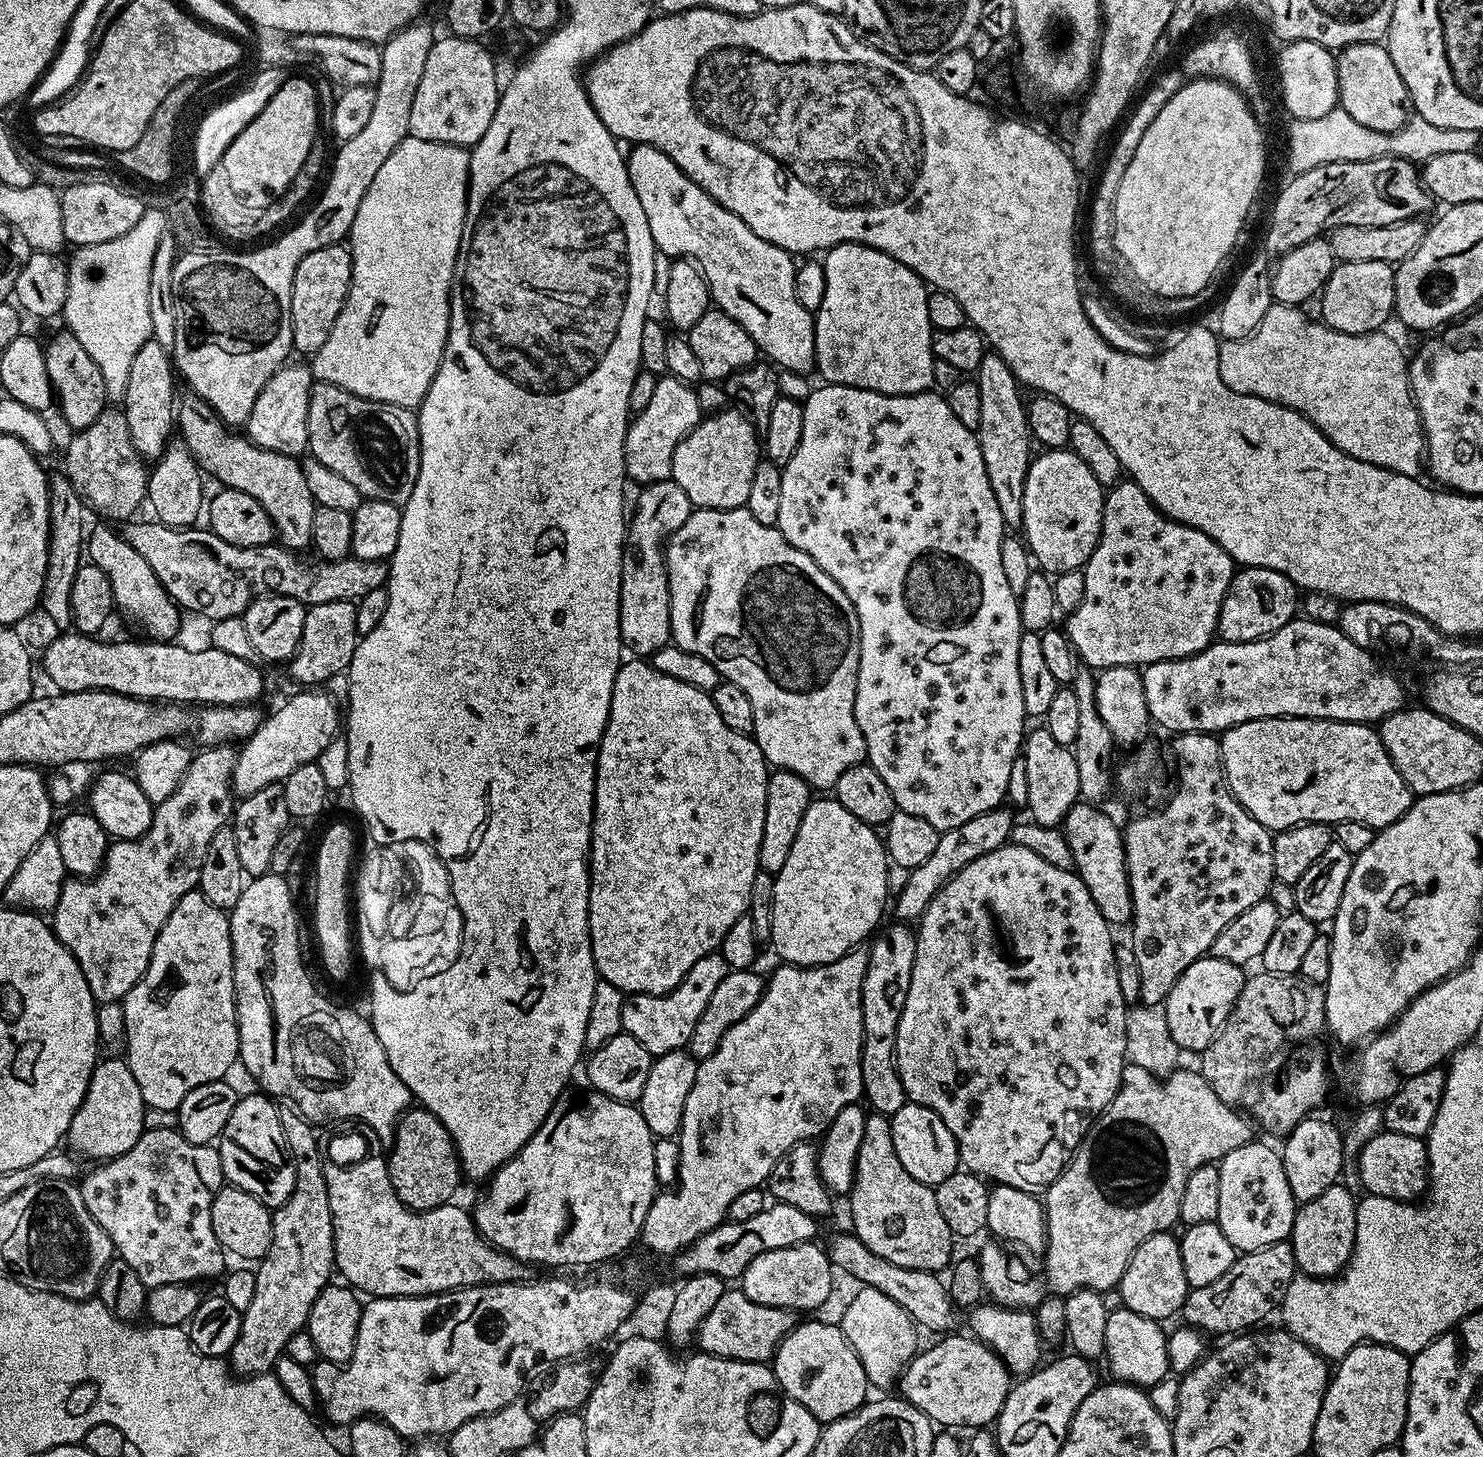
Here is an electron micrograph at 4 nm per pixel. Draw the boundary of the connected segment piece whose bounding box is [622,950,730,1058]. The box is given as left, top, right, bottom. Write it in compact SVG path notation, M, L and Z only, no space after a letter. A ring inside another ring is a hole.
M719 950L706 954L690 966L690 970L685 974L684 981L676 988L662 993L660 996L651 996L645 992L628 994L624 997L622 1006L622 1030L626 1034L633 1036L647 1050L653 1058L670 1054L672 1051L684 1050L688 1047L690 1034L694 1034L694 1026L698 1026L698 1018L702 1018L702 1010L706 1010L710 998L714 994L714 989L722 983L722 978L730 971L726 958L722 958Z

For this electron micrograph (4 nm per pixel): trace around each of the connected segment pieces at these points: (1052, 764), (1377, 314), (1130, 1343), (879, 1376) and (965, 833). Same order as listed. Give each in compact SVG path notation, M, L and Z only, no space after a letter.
M1037 726L1024 737L1022 758L1026 762L1026 783L1030 786L1027 815L1032 815L1029 817L1035 823L1047 828L1063 825L1066 814L1080 800L1075 751L1069 745L1057 742L1048 728Z
M1346 262L1337 263L1319 293L1319 319L1342 334L1366 334L1378 332L1384 323L1393 319L1396 311L1394 302L1394 278L1396 269L1386 262Z
M1116 1306L1109 1311L1106 1318L1106 1350L1103 1359L1108 1360L1108 1368L1113 1372L1115 1379L1121 1384L1133 1384L1136 1388L1152 1390L1155 1384L1164 1380L1164 1375L1169 1375L1168 1362L1168 1337L1167 1331L1163 1332L1161 1321L1142 1318L1142 1314L1134 1314L1134 1310L1123 1306Z
M863 1286L855 1290L856 1297L845 1306L844 1317L838 1320L839 1326L846 1334L854 1354L858 1354L868 1375L869 1385L873 1389L888 1388L891 1384L893 1387L918 1351L918 1326L912 1321L912 1316L898 1306L898 1302L886 1298L878 1290Z
M1001 806L986 814L978 814L978 818L970 818L970 822L966 822L962 826L954 826L950 830L941 832L938 846L934 846L930 858L926 858L926 862L922 862L922 866L909 868L906 886L902 886L902 890L895 893L895 919L900 922L919 921L926 906L930 906L930 902L938 894L938 890L942 890L942 886L946 886L946 882L950 882L950 878L954 878L954 874L958 874L958 870L962 870L970 862L974 862L974 858L982 858L982 854L990 854L990 850L998 850L1003 844L1009 843L1014 823L1011 811L1013 812L1011 807Z

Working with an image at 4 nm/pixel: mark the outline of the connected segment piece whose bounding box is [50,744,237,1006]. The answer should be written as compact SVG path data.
M217 744L201 747L199 751L193 755L182 782L178 782L178 790L174 790L166 802L153 807L150 830L146 830L146 834L137 840L113 839L109 843L108 853L104 855L104 865L96 875L65 879L62 894L51 913L50 927L62 946L74 954L78 966L82 966L86 986L90 986L90 994L96 999L97 1005L123 1001L124 995L144 977L154 942L162 926L166 926L166 918L170 918L181 898L197 891L202 874L202 858L206 858L210 838L214 838L214 834L218 834L218 830L231 821L234 793L230 781L232 767L236 765L237 749Z

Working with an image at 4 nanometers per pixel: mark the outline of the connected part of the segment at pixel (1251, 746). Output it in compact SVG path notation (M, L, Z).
M1275 716L1274 718L1258 718L1250 722L1242 722L1238 726L1228 728L1219 733L1220 749L1222 750L1222 766L1224 767L1224 779L1228 782L1228 789L1234 794L1234 798L1253 816L1262 826L1266 826L1273 833L1280 832L1283 828L1292 828L1296 824L1326 824L1335 826L1342 822L1362 822L1373 830L1379 830L1390 826L1412 805L1414 793L1408 783L1402 778L1402 774L1394 766L1386 746L1380 740L1379 731L1367 724L1351 724L1350 722L1338 722L1337 720L1315 720L1314 718L1302 718L1301 716Z

